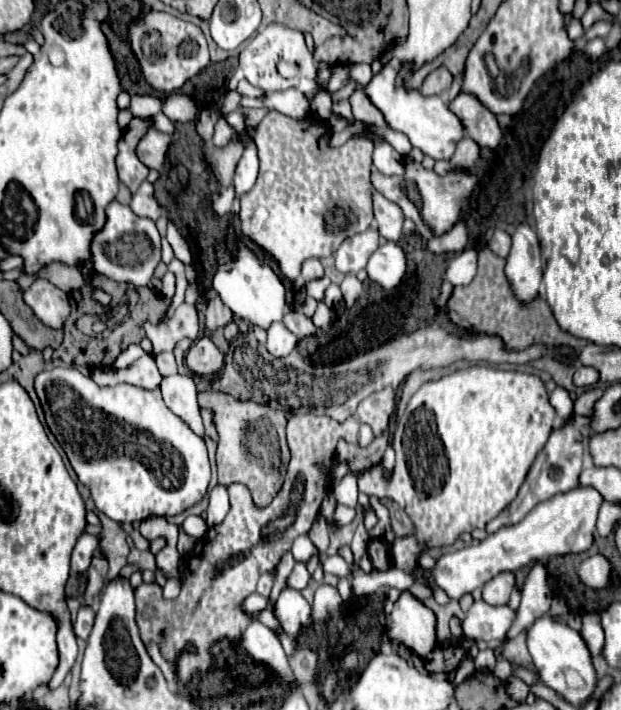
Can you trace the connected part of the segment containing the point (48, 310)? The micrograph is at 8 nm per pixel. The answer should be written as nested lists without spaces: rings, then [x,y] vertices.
[[[47,279],[33,281],[33,285],[23,291],[23,301],[33,309],[37,319],[51,329],[61,329],[71,311],[67,293]]]

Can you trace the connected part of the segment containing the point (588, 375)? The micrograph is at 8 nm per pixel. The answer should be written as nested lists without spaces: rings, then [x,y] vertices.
[[[579,365],[577,371],[575,371],[575,375],[573,375],[573,383],[577,387],[593,387],[597,381],[599,381],[599,373],[593,367]]]

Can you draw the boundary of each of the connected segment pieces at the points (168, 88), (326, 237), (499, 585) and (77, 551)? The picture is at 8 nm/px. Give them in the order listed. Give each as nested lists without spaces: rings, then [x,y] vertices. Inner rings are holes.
[[[145,7],[143,15],[133,25],[129,25],[129,41],[147,83],[167,95],[183,87],[187,79],[209,65],[209,49],[203,31],[197,25],[173,17],[165,11]]]
[[[269,111],[267,117],[257,125],[255,129],[255,145],[259,149],[259,161],[261,161],[261,167],[259,167],[259,177],[257,177],[257,183],[255,187],[249,191],[249,193],[243,193],[239,197],[241,201],[241,211],[239,211],[239,219],[241,219],[241,231],[245,237],[249,237],[255,245],[259,245],[267,255],[271,255],[277,263],[279,263],[279,269],[281,273],[295,281],[299,275],[301,275],[301,263],[309,257],[331,257],[339,245],[343,243],[343,239],[355,235],[355,233],[361,233],[365,231],[371,223],[373,223],[373,205],[372,205],[372,184],[370,180],[371,167],[372,167],[372,155],[373,155],[373,141],[369,141],[369,137],[353,137],[349,139],[345,145],[341,147],[329,147],[327,145],[329,141],[329,129],[321,123],[321,121],[315,121],[313,117],[307,117],[303,121],[295,121],[283,113],[277,113],[277,111]]]
[[[499,573],[483,585],[483,601],[489,605],[507,605],[515,585],[513,573]]]
[[[83,533],[71,555],[71,571],[85,573],[91,565],[91,559],[99,553],[99,535]]]

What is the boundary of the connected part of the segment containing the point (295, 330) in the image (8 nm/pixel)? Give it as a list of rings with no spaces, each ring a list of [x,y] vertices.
[[[287,311],[283,323],[285,323],[285,327],[287,327],[293,335],[297,335],[299,339],[317,333],[317,327],[313,325],[313,321],[307,319],[307,317],[305,317],[303,313],[299,313],[299,311]]]

